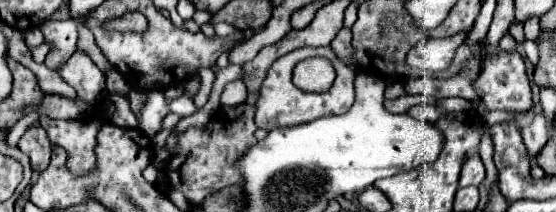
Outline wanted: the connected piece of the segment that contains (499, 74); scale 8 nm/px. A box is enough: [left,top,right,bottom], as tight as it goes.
[476,48,532,114]

